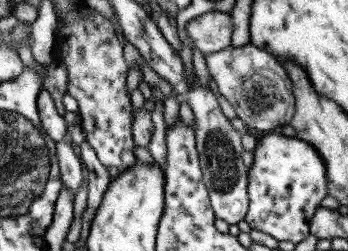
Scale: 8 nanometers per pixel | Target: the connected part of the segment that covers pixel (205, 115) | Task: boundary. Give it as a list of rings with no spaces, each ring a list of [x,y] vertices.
[[[192,47],[191,61],[196,83],[184,96],[192,111],[195,125],[195,147],[202,171],[202,182],[206,185],[214,219],[224,221],[228,226],[243,220],[248,208],[246,192],[247,168],[241,162],[241,135],[235,131],[229,120],[221,114],[215,96],[208,88],[211,79],[204,62],[204,54]]]

